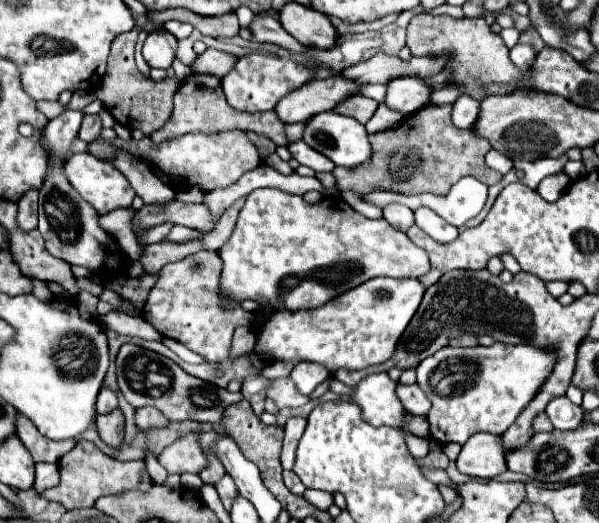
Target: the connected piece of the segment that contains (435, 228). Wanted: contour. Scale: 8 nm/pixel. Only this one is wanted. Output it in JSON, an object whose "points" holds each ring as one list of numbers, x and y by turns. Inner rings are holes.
{"points":[[418,208,416,212,416,226,422,228,430,238,434,238,436,242,448,244,452,240,456,240,458,236,458,228,450,226,446,220,442,220,436,212,432,212,430,208]]}

